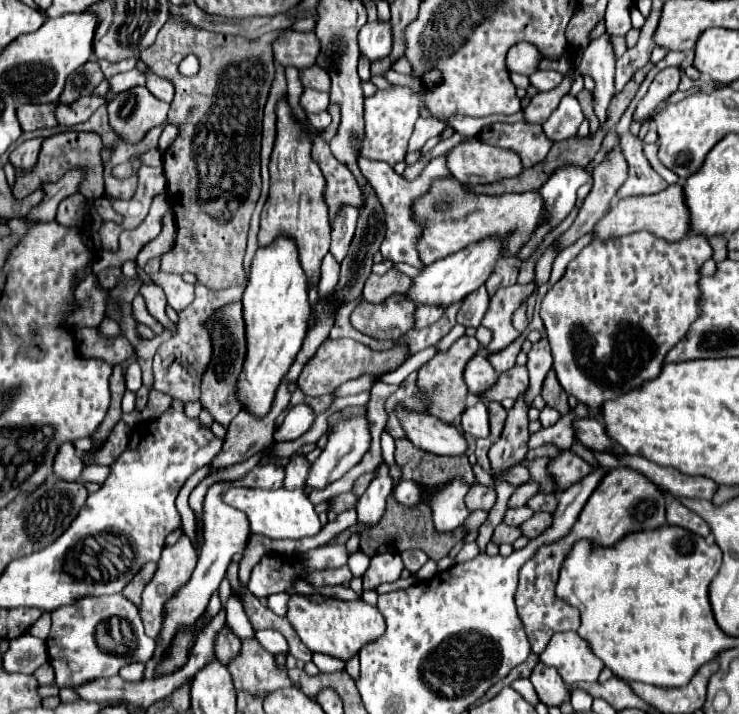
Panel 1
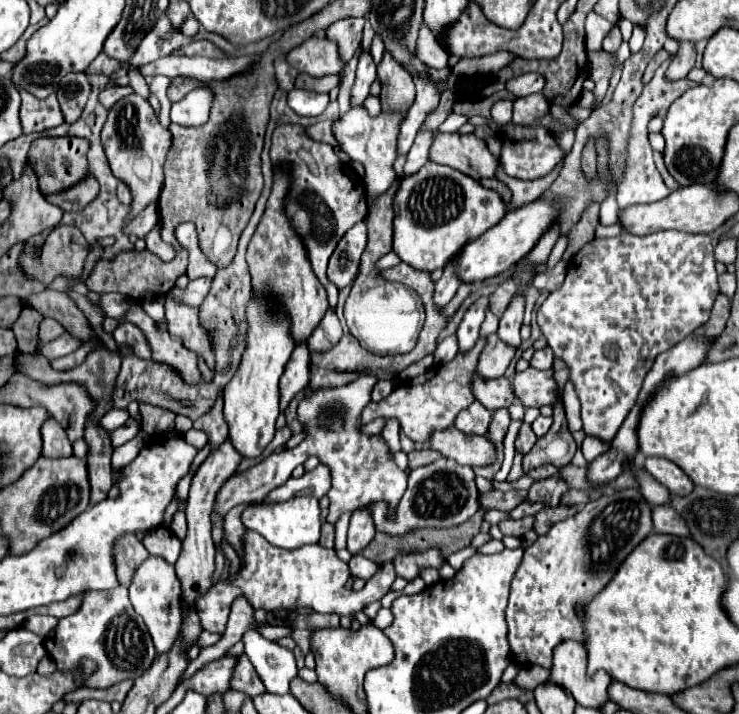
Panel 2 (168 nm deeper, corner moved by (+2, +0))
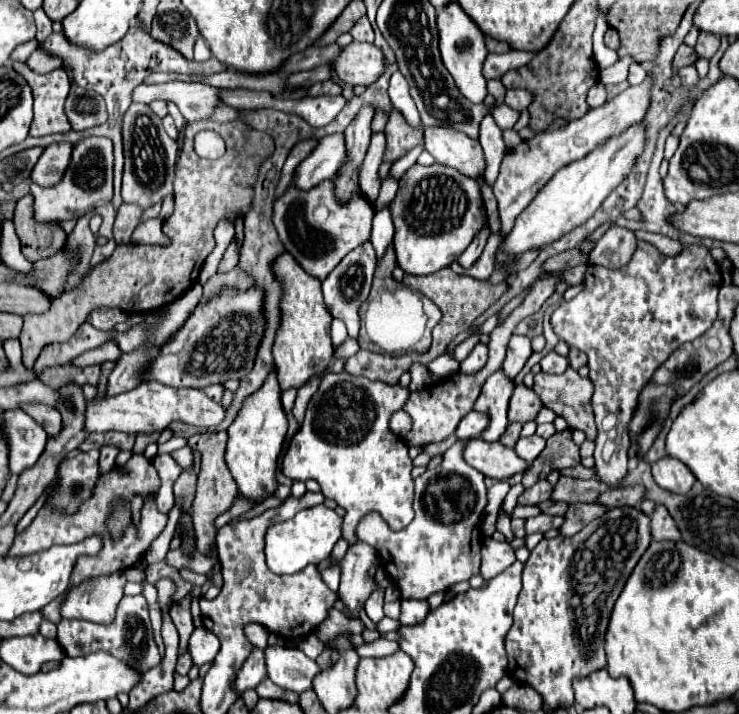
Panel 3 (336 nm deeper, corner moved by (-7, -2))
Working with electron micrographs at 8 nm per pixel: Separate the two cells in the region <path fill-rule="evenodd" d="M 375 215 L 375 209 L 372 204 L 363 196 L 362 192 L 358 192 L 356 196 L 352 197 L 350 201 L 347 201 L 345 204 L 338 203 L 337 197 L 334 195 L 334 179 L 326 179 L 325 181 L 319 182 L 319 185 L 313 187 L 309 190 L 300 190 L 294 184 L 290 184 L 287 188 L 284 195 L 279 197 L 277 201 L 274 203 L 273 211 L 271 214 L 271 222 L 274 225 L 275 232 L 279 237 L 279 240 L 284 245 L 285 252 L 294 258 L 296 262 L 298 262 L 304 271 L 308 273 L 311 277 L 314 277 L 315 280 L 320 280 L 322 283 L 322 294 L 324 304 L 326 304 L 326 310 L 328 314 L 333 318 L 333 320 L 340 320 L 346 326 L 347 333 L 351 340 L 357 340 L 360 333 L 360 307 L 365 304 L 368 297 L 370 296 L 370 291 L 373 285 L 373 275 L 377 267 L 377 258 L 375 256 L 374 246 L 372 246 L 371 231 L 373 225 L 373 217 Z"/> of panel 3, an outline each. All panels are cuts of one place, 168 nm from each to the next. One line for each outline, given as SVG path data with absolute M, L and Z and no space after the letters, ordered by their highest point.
M326 179L309 190L300 190L290 184L284 195L274 203L271 222L285 252L298 262L315 280L325 281L340 261L370 241L375 209L358 192L345 204L338 203L334 195L334 179Z
M368 241L350 251L339 265L329 273L322 283L322 294L326 310L333 320L340 320L346 326L351 340L357 340L360 333L360 307L365 304L373 285L373 275L377 267L374 246Z

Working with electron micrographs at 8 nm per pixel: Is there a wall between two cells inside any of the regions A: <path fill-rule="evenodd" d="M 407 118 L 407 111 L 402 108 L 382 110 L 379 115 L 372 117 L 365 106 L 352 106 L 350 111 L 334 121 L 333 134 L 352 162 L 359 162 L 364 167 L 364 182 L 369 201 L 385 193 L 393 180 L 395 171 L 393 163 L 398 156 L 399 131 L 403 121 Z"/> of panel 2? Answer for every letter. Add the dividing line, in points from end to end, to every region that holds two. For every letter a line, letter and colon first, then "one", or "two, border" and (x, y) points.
A: one

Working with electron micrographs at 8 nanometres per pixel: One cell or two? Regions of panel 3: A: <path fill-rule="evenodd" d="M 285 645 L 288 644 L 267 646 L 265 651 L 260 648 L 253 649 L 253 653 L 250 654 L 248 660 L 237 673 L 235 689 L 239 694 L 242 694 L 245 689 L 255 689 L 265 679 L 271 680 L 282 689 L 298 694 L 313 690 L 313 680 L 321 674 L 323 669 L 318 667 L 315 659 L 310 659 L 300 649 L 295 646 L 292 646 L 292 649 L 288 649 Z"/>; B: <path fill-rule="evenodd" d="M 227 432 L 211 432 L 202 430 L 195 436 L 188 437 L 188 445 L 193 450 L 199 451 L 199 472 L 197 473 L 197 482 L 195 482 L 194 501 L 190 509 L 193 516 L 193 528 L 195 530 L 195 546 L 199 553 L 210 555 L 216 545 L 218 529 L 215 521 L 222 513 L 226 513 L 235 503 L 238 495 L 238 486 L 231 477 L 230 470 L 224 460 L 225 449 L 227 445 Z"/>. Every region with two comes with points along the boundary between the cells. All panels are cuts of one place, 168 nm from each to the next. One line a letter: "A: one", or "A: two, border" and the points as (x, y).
A: two, border (265, 651), (265, 665), (266, 678)
B: one

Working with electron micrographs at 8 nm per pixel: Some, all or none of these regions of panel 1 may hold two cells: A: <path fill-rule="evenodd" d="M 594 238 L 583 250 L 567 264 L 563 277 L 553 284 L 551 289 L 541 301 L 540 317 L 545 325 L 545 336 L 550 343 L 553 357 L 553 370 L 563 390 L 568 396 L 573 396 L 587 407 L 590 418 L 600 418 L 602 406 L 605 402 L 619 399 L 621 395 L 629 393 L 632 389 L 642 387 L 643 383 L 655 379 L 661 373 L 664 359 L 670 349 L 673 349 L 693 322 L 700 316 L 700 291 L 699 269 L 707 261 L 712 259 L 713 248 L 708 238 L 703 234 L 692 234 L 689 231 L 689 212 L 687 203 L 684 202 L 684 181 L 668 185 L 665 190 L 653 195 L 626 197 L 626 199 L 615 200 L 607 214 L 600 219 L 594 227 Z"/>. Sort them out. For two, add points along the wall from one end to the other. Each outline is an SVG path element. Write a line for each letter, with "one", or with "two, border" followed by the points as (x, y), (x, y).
A: two, border (689, 233), (674, 241), (648, 230), (612, 236), (605, 240), (595, 239)

